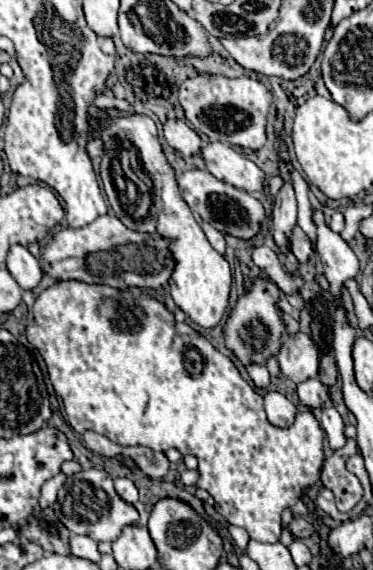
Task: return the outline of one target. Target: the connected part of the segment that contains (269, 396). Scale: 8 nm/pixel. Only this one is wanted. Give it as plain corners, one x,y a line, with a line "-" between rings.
274,389
266,391
266,395
264,395
264,407
266,407
268,421
272,425
276,425
276,427
286,427
286,425
290,425
294,421
296,407
284,395
280,395

